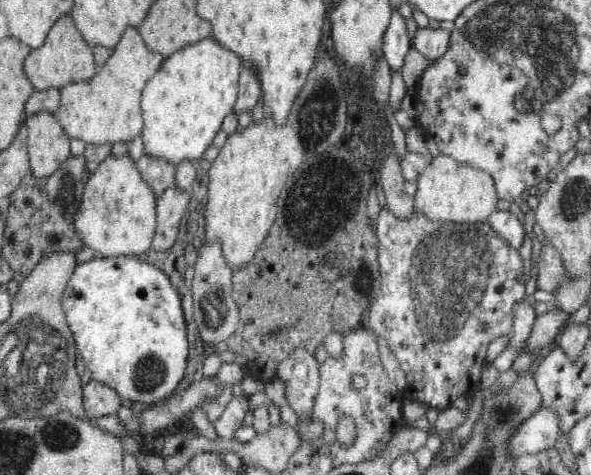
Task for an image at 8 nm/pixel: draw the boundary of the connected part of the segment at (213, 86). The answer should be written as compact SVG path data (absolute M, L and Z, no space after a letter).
M213 35L198 39L197 42L186 43L180 50L174 51L162 63L156 74L148 80L141 94L141 111L143 129L141 130L144 152L154 158L163 158L178 166L180 162L195 162L204 157L204 152L218 130L222 121L234 108L239 96L239 76L243 61L235 51L228 50Z

